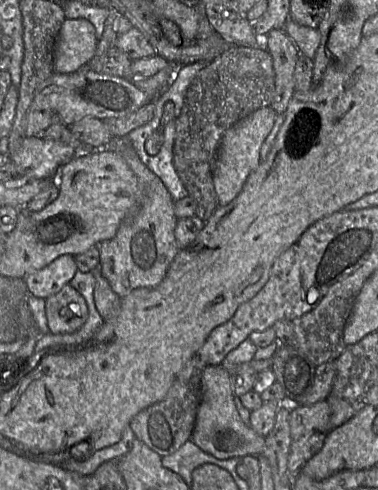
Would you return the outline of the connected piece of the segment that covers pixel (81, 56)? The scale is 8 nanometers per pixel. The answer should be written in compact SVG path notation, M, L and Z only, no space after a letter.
M85 18L65 19L54 49L54 71L68 74L83 69L95 56L98 40L93 24Z

